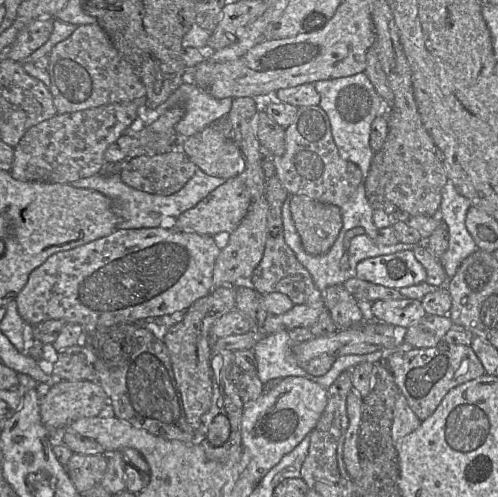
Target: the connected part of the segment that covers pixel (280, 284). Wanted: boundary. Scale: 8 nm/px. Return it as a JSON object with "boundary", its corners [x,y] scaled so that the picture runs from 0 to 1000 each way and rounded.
{"boundary":[[[554,350],[536,360],[532,394],[540,414],[534,491],[528,517],[504,553],[500,571],[524,594],[552,588],[566,590],[578,596],[594,614],[624,616],[649,606],[649,588],[635,577],[622,549],[598,525],[588,505],[572,487],[566,414],[578,400],[578,386],[564,370]]]}

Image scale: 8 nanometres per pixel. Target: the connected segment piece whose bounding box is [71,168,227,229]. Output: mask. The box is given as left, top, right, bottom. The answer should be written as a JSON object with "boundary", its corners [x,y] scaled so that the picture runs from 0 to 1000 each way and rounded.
{"boundary":[[[396,338],[378,366],[359,384],[343,392],[299,390],[269,380],[247,368],[239,350],[193,350],[149,364],[143,372],[153,378],[189,382],[217,396],[235,437],[235,461],[281,461],[319,457],[323,445],[335,435],[355,439],[367,427],[396,412],[422,386],[450,370],[454,362],[456,360],[418,352]]]}

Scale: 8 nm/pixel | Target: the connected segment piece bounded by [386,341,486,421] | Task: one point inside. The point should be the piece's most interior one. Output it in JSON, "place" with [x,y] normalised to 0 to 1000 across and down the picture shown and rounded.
{"place":[851,757]}

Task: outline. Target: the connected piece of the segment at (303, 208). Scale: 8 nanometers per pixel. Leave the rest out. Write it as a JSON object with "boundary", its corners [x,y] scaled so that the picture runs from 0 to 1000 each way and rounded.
{"boundary":[[[584,392],[580,406],[610,503],[629,515],[655,511],[687,461],[683,419],[608,392]]]}

